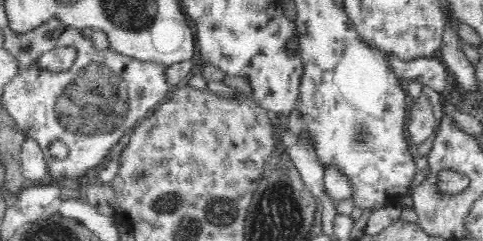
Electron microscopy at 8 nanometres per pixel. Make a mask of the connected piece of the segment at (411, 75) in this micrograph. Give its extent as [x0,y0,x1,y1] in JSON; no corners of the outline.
[387,56,449,93]

